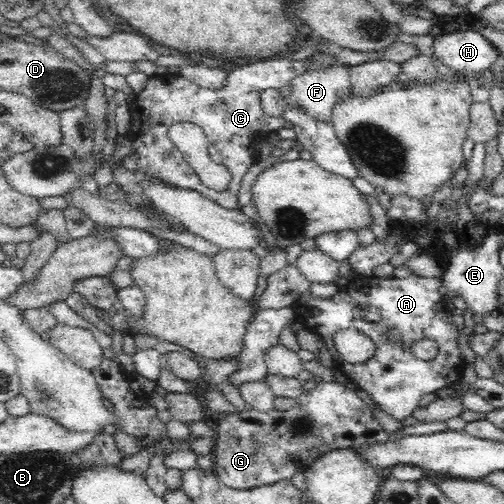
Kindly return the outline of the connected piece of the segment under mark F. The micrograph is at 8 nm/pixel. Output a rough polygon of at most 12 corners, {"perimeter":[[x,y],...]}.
{"perimeter":[[347,65],[308,69],[290,82],[290,107],[313,120],[351,92]]}

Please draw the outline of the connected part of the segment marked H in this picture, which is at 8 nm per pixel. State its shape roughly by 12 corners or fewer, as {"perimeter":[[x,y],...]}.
{"perimeter":[[479,32],[433,36],[434,56],[481,77],[498,51]]}

